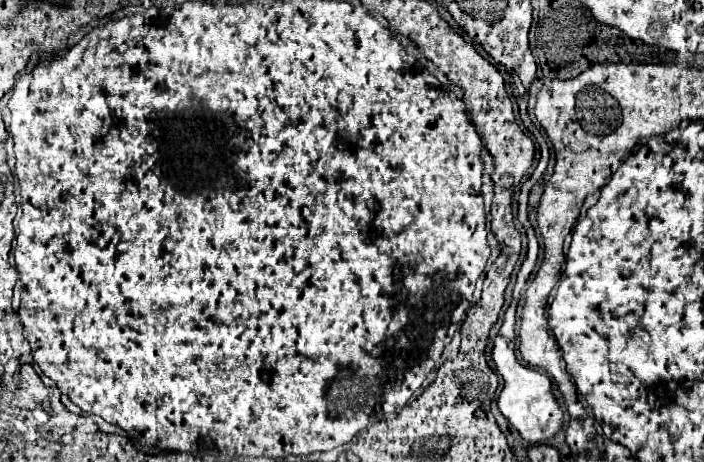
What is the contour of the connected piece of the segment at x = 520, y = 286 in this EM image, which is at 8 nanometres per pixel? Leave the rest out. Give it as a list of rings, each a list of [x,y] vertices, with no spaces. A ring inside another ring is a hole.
[[[539,145],[540,158],[538,165],[534,170],[532,176],[525,182],[520,190],[518,197],[518,211],[517,218],[520,216],[520,204],[526,204],[526,218],[524,220],[518,220],[527,233],[528,247],[526,258],[522,262],[522,268],[517,273],[516,284],[513,289],[513,300],[504,314],[504,324],[498,332],[498,336],[494,338],[494,348],[492,348],[492,360],[500,372],[500,376],[504,378],[504,388],[500,392],[500,398],[498,398],[498,408],[500,412],[506,416],[506,420],[522,434],[522,438],[530,444],[538,444],[542,440],[548,440],[552,438],[560,428],[562,428],[562,408],[558,406],[556,398],[552,396],[552,388],[550,388],[550,378],[542,372],[536,372],[536,370],[528,370],[528,366],[522,366],[518,360],[516,360],[516,354],[514,354],[514,314],[516,314],[517,306],[520,300],[521,292],[525,288],[526,282],[534,270],[534,264],[537,262],[539,253],[539,242],[536,237],[534,228],[532,227],[528,218],[528,196],[532,187],[543,177],[550,159],[550,152],[548,145]]]

